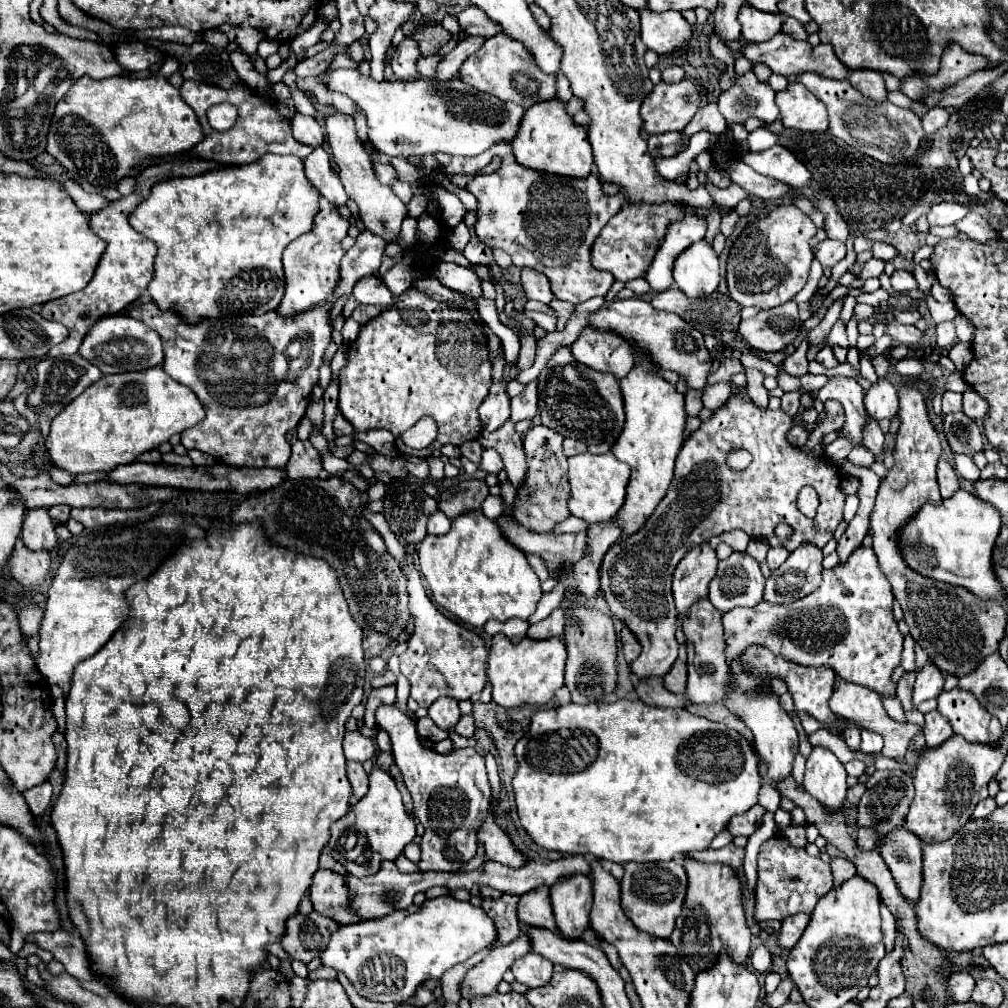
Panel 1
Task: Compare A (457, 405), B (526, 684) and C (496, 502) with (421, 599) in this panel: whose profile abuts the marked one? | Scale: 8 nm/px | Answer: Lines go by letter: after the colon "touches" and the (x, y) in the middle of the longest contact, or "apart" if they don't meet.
A: apart
B: touches (486, 663)
C: apart

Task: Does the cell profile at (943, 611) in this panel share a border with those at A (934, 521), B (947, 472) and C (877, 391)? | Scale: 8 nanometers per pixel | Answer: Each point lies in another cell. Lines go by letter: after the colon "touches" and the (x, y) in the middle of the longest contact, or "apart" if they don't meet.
A: touches (931, 577)
B: touches (936, 478)
C: touches (898, 402)

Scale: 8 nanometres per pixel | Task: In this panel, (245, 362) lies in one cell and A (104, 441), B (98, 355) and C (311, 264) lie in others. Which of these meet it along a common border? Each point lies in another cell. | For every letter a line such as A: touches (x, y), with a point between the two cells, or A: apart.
A: touches (192, 391)
B: touches (150, 329)
C: touches (319, 303)

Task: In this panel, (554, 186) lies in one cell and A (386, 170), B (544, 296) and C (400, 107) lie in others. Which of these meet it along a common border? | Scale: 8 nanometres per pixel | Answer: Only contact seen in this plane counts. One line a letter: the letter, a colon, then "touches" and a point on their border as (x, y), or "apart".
A: apart
B: touches (542, 275)
C: touches (499, 143)

